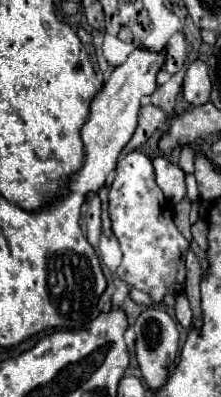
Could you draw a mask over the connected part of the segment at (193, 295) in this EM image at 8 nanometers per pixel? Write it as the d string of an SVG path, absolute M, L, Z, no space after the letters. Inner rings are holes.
M189 249L187 251L187 299L191 303L191 311L193 311L193 329L201 329L201 295L199 295L199 283L201 283L201 277L203 277L203 269L195 257L195 253Z

